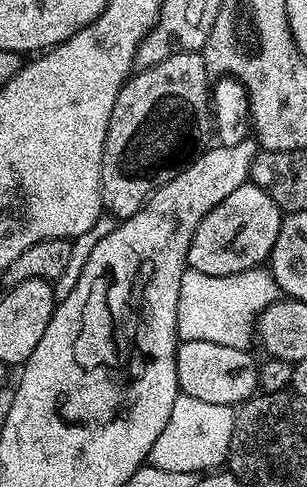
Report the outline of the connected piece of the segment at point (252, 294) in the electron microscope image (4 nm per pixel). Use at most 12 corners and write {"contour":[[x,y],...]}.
{"contour":[[189,268],[176,337],[248,350],[281,298],[268,268]]}

